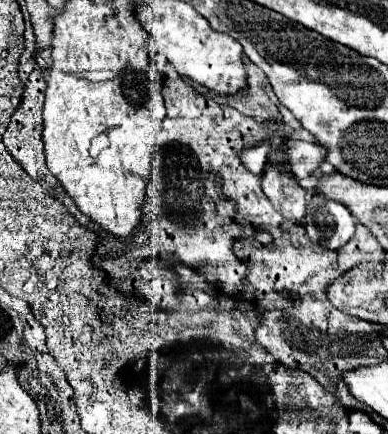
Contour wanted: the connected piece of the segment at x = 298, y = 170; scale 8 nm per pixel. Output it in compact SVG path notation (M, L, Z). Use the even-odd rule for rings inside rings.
M287 139L283 145L283 151L289 157L287 167L283 167L283 171L293 175L295 179L303 179L311 175L325 157L325 149L321 145L307 143L307 141Z

